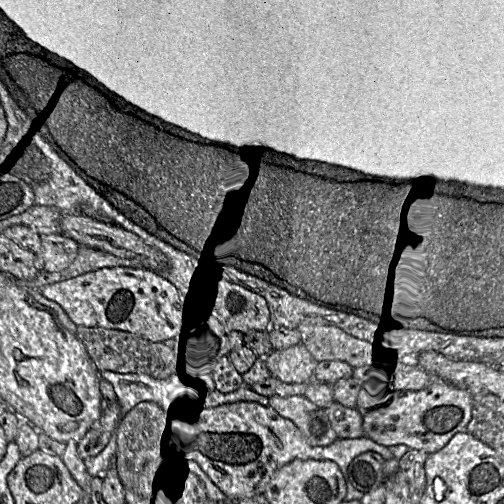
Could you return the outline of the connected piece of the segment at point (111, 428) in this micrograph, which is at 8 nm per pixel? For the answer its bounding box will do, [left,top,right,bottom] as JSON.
[78,401,121,460]

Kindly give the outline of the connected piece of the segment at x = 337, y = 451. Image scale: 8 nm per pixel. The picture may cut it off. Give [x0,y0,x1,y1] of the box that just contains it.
[309,436,394,501]

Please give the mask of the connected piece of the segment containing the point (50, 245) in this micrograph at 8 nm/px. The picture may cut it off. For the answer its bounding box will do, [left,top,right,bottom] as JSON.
[37,234,80,272]

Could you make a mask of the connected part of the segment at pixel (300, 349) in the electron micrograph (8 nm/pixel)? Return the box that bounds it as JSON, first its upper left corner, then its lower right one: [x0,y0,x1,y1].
[264,344,318,383]

